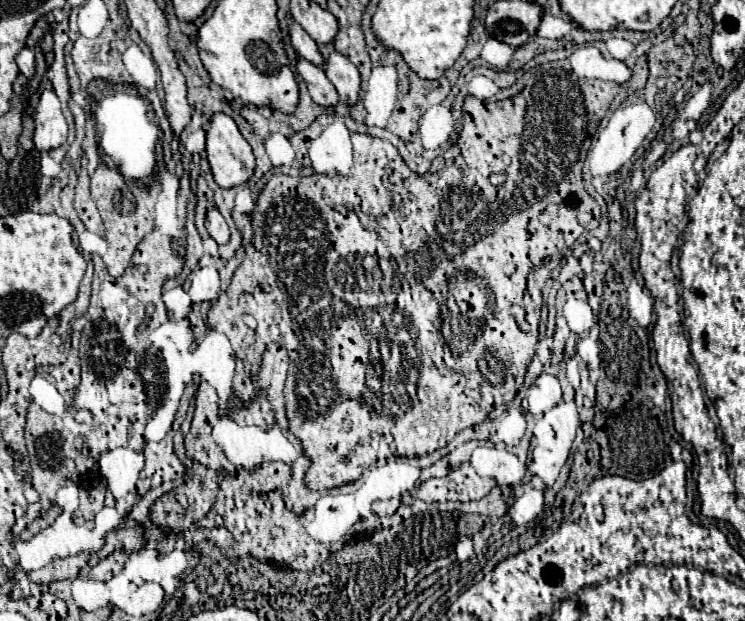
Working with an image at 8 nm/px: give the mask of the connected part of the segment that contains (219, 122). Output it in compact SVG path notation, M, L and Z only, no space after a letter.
M214 113L210 123L208 123L208 129L206 129L206 155L208 155L208 163L210 163L210 169L212 169L214 181L222 189L242 185L252 177L252 171L254 171L252 147L248 145L248 141L238 131L234 119L228 117L226 113Z

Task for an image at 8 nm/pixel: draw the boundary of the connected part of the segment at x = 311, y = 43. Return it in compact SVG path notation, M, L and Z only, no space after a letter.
M288 15L288 35L300 57L312 61L314 65L324 65L324 57L320 55L316 41L300 25L296 25L296 21L290 15Z

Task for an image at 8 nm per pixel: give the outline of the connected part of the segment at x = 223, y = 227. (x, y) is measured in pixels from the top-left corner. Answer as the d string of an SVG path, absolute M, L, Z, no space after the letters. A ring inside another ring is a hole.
M216 207L208 209L206 213L206 229L210 233L212 239L216 239L216 243L228 243L230 239L230 231L228 231L228 225L224 221L224 217L220 215L220 211Z

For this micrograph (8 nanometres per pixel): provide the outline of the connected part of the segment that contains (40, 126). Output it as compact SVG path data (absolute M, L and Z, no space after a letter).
M44 89L36 103L34 113L34 145L36 149L54 149L66 141L68 125L60 109L60 101L52 89Z

